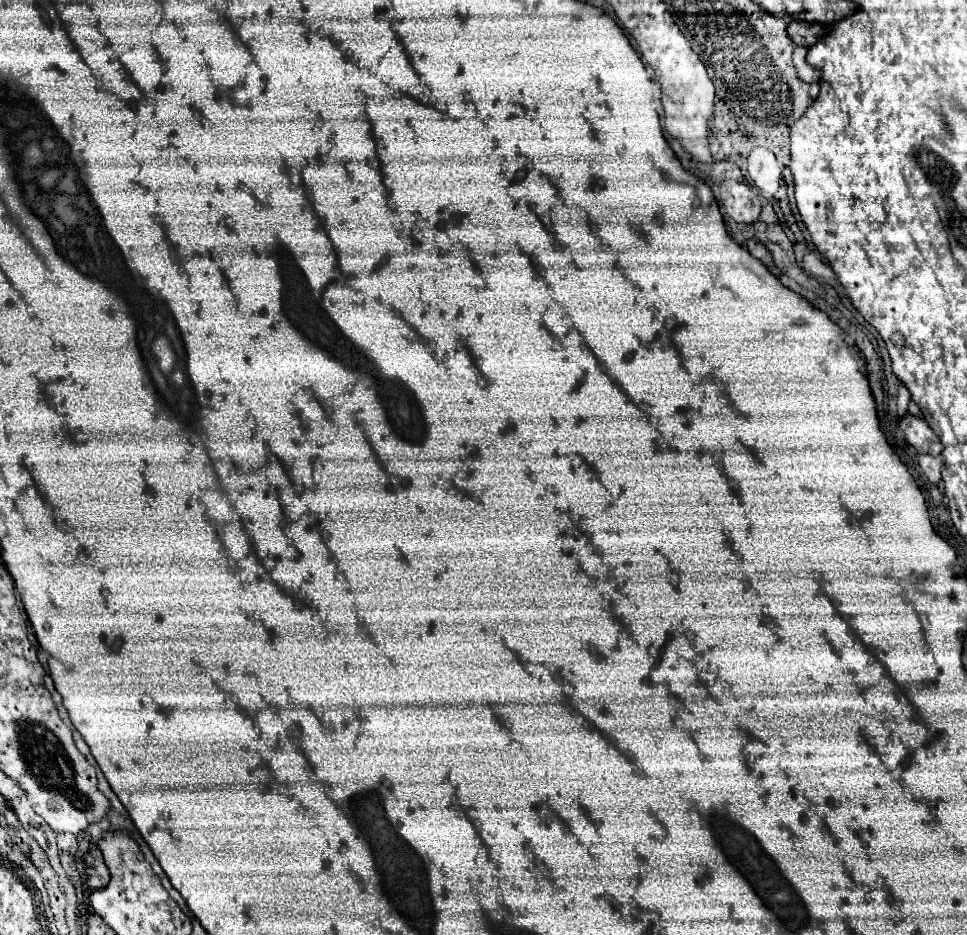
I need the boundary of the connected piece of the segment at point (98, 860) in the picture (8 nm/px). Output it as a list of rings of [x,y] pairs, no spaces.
[[[92,845],[90,851],[84,855],[84,879],[88,885],[88,891],[96,891],[96,889],[104,889],[110,881],[110,875],[104,859],[102,859],[102,851],[98,849],[98,845]]]

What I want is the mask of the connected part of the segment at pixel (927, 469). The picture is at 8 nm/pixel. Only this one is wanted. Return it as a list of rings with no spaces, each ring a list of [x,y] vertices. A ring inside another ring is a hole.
[[[920,455],[920,467],[924,475],[930,479],[930,483],[938,485],[940,483],[940,473],[942,473],[942,455]]]

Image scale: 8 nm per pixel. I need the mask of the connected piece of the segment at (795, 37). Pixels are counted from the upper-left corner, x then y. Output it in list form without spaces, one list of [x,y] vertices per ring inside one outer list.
[[[794,19],[788,25],[788,35],[792,37],[792,41],[796,41],[796,45],[812,47],[820,37],[824,37],[826,29],[828,27],[822,23],[804,23],[800,19]]]

